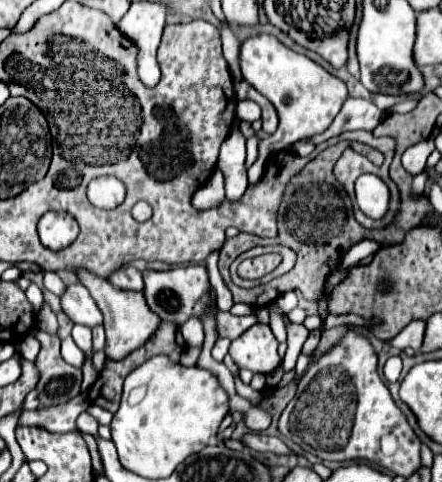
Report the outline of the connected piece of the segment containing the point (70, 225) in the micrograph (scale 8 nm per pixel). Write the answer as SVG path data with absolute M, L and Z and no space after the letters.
M46 212L38 222L38 234L46 248L64 250L78 236L78 222L68 212Z

